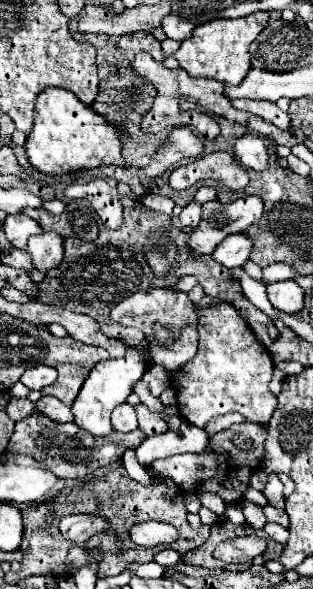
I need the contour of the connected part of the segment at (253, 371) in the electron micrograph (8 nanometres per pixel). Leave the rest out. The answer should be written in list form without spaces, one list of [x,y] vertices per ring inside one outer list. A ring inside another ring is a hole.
[[[213,303],[199,309],[197,315],[199,351],[191,361],[169,373],[181,417],[197,427],[205,427],[209,419],[237,411],[247,417],[247,421],[267,425],[277,405],[277,397],[269,391],[273,375],[269,351],[255,339],[251,327],[239,317],[233,305]]]

